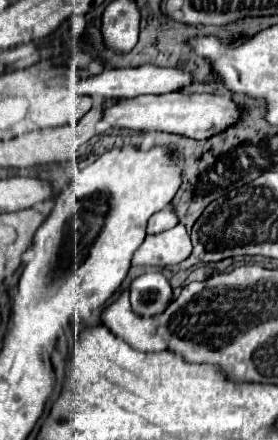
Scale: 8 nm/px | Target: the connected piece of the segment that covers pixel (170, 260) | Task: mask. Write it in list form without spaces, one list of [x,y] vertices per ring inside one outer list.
[[[179,223],[177,227],[147,235],[143,245],[135,251],[131,265],[149,265],[149,267],[165,267],[185,261],[191,255],[191,239],[187,229]]]

